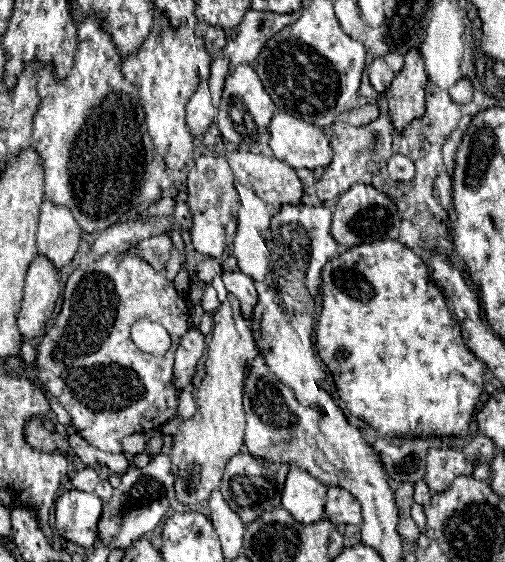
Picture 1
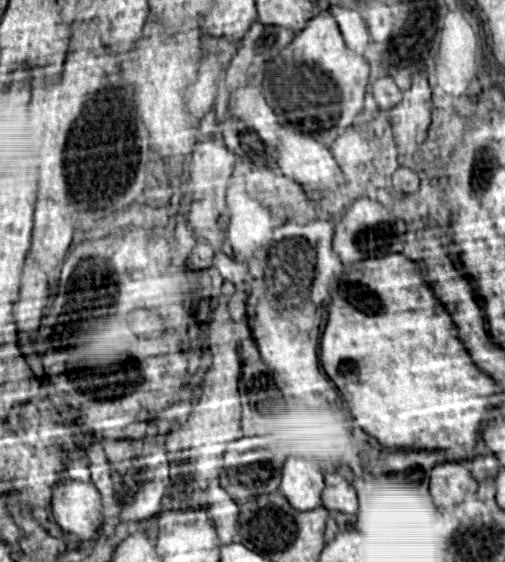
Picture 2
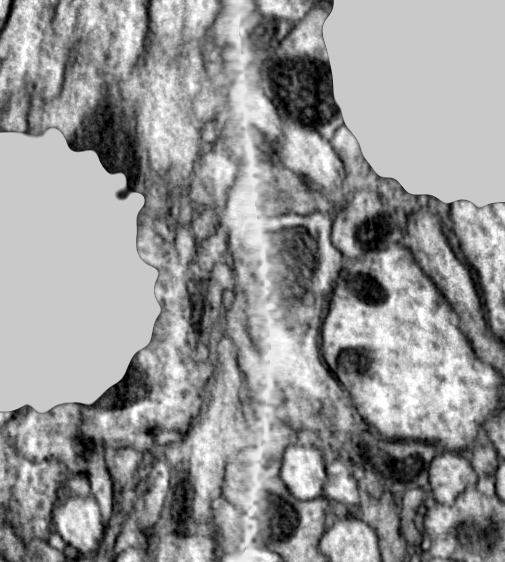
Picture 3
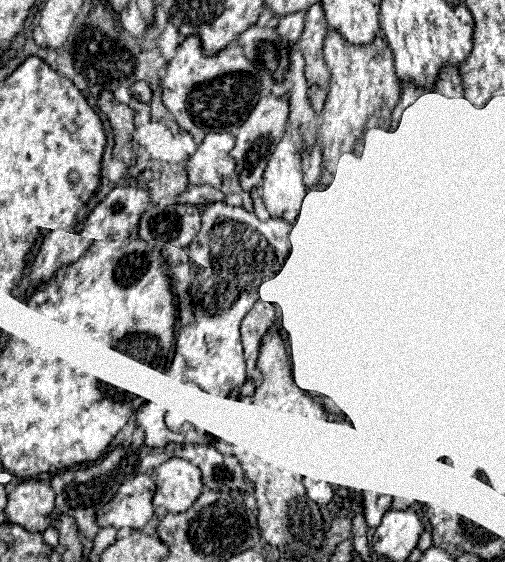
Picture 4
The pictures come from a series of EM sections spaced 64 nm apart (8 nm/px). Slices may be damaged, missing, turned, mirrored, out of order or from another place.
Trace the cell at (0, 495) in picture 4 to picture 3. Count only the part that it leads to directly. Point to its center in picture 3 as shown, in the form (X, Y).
(486, 460)

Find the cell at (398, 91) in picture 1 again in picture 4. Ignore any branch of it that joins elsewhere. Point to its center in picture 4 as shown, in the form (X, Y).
(120, 116)

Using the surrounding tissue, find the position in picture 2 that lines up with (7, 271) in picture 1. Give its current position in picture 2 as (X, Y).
(2, 258)

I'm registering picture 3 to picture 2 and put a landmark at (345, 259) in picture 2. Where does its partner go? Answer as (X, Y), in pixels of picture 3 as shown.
(345, 249)

